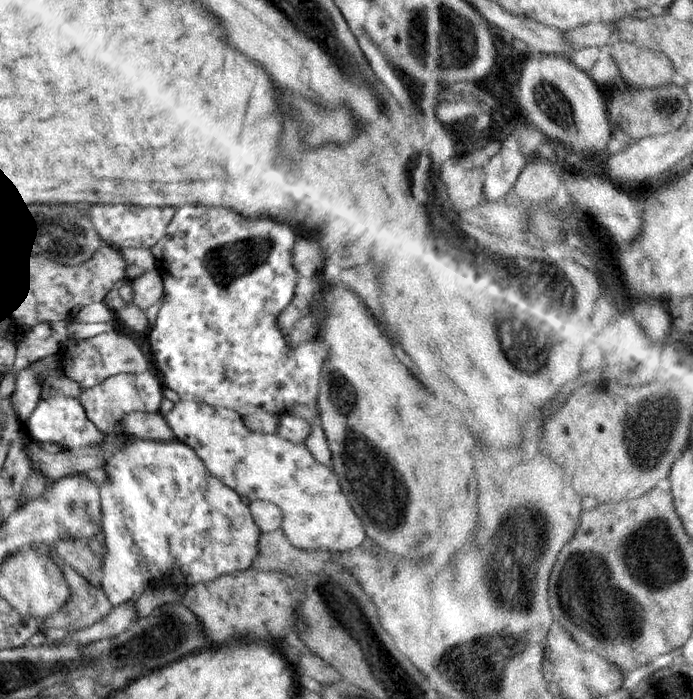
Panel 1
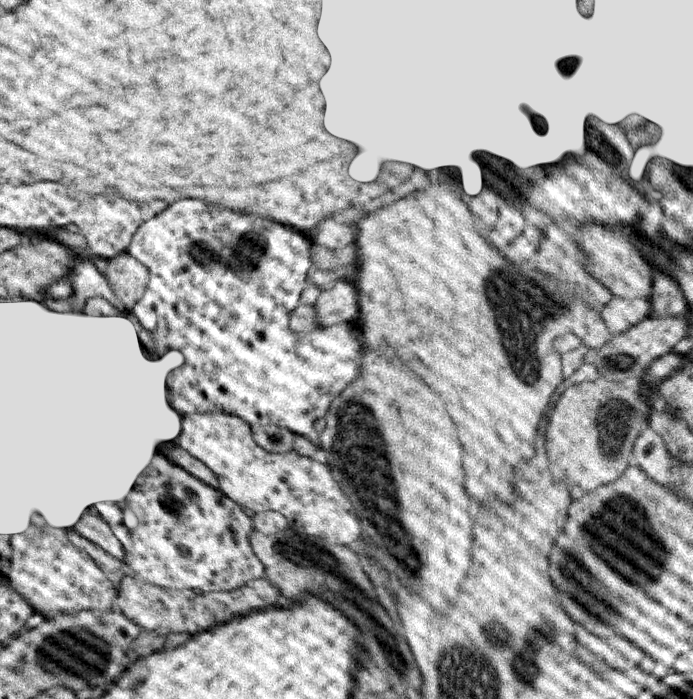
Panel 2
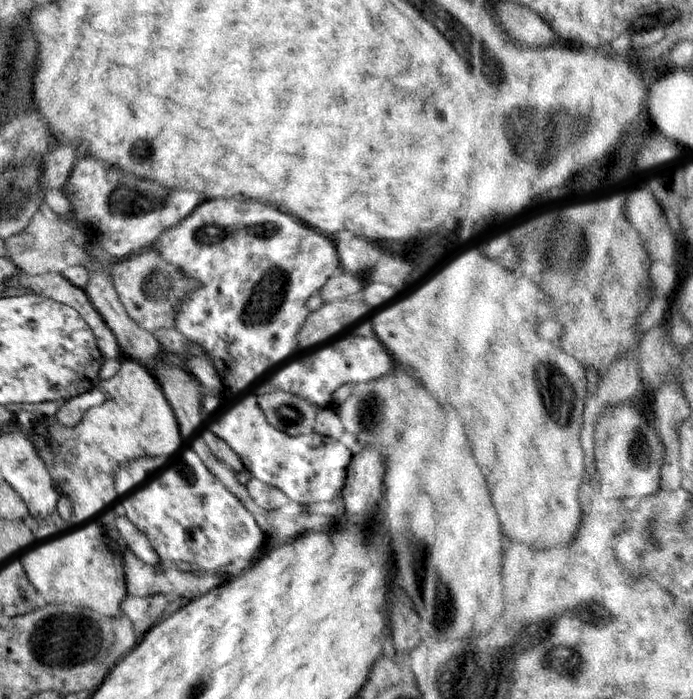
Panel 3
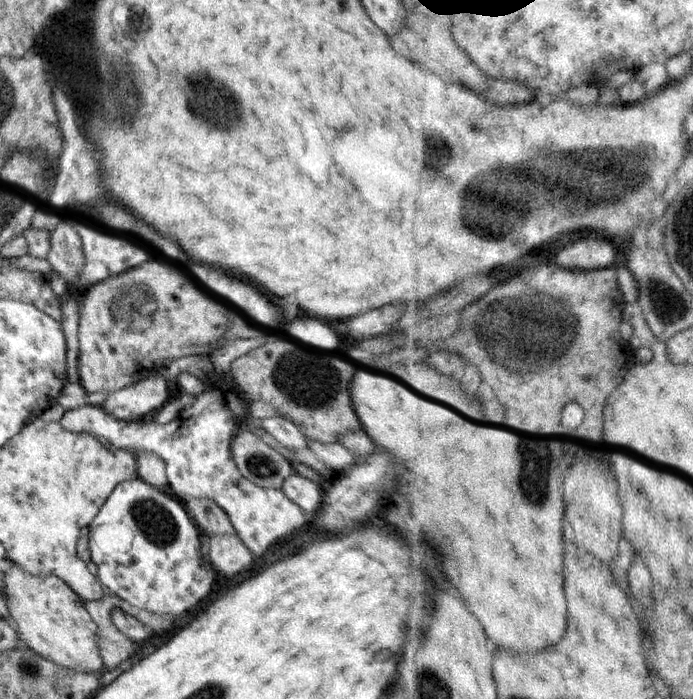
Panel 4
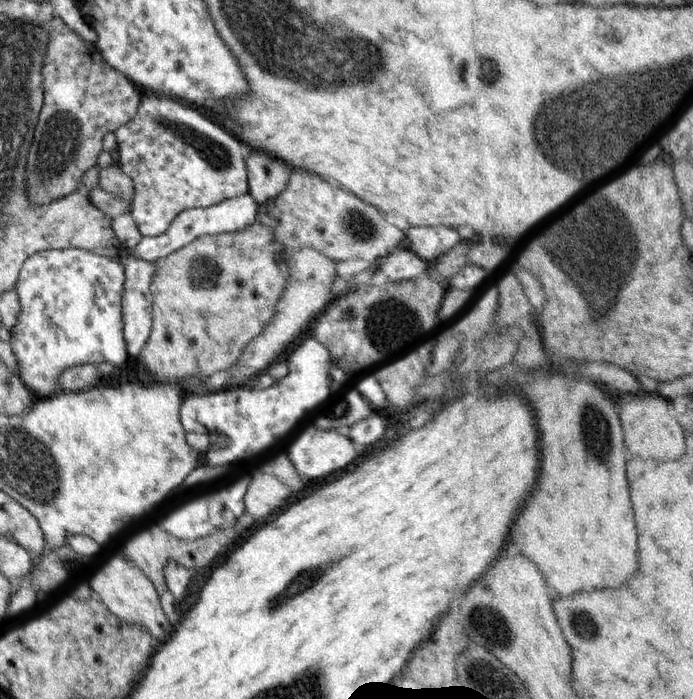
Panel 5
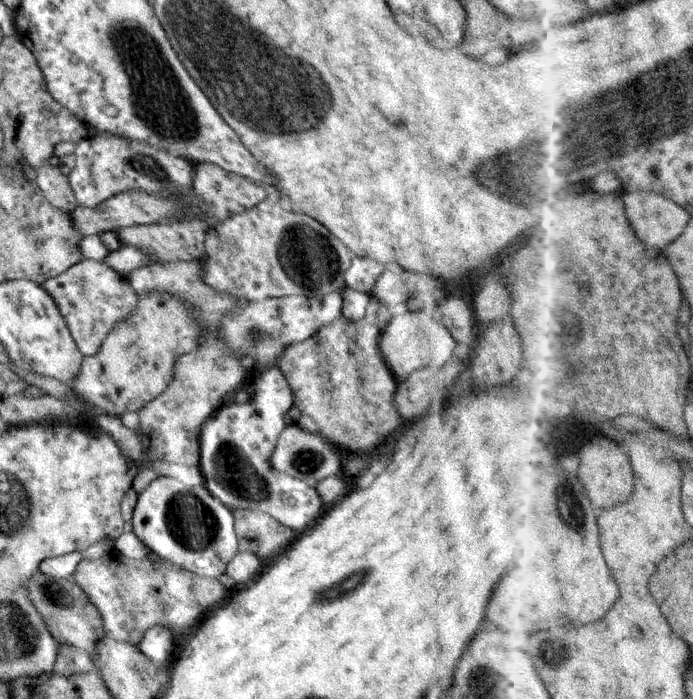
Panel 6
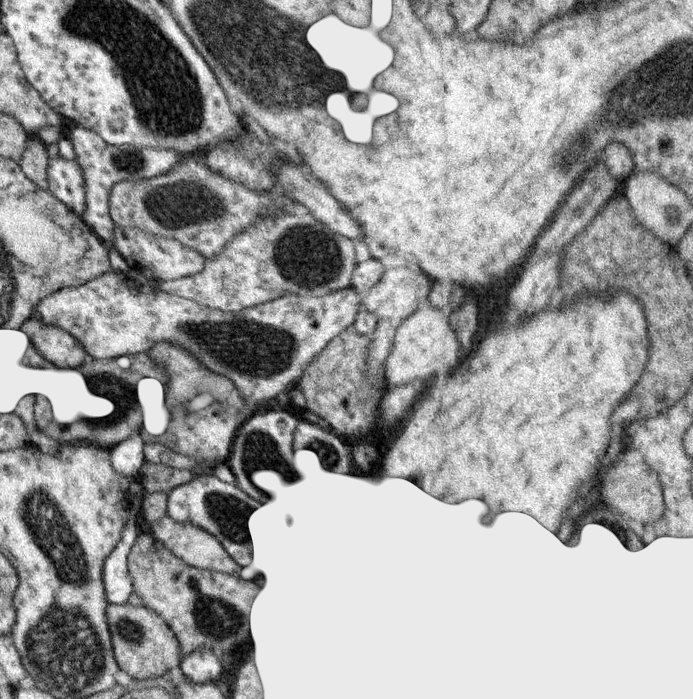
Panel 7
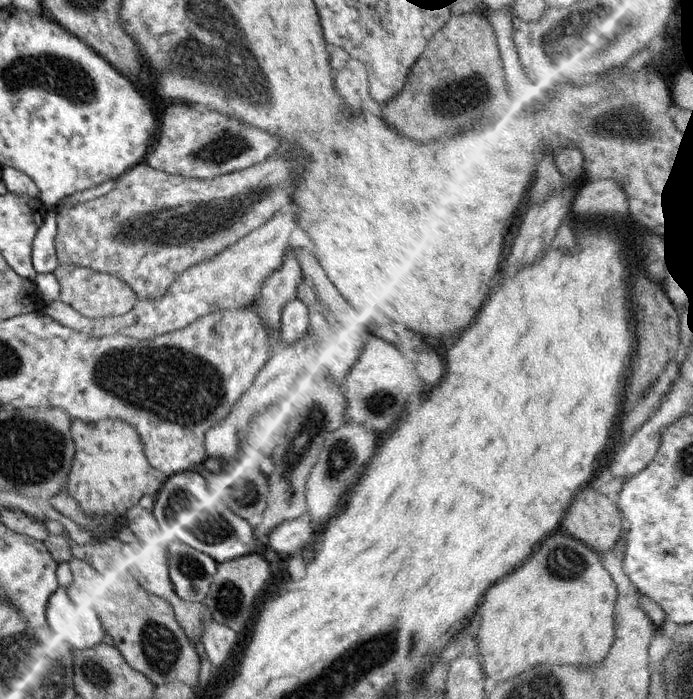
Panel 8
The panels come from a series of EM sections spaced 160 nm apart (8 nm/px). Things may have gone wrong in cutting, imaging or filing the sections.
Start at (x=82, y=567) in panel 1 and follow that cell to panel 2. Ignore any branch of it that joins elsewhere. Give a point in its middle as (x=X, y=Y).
(x=111, y=569)

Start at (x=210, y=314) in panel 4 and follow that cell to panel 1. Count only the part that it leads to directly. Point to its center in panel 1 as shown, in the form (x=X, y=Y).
(x=147, y=288)

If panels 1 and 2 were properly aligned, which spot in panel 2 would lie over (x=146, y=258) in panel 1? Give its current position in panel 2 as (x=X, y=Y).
(x=135, y=250)

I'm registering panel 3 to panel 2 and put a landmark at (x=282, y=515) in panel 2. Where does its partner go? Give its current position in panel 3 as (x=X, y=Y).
(x=281, y=485)

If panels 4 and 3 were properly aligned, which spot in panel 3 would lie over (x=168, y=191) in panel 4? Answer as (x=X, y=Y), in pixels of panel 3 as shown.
(x=205, y=130)

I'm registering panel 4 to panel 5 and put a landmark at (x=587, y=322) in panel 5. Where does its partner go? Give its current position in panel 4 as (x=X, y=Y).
(x=527, y=420)

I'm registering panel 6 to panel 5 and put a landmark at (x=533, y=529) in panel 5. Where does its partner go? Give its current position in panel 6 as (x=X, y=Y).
(x=503, y=583)

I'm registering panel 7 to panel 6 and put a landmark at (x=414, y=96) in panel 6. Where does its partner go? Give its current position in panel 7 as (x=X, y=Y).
(x=440, y=75)

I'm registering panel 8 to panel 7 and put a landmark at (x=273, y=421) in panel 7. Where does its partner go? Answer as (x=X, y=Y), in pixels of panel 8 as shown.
(x=203, y=472)

